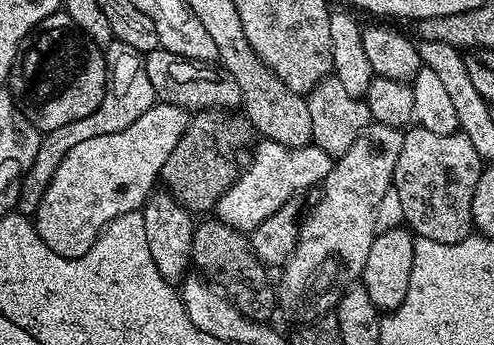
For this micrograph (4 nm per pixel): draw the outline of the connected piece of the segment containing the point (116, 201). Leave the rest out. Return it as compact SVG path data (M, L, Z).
M156 101L129 128L84 140L68 153L53 174L52 186L87 186L87 246L95 230L111 216L120 218L142 211L160 181L169 152L185 136L192 115L177 104Z

